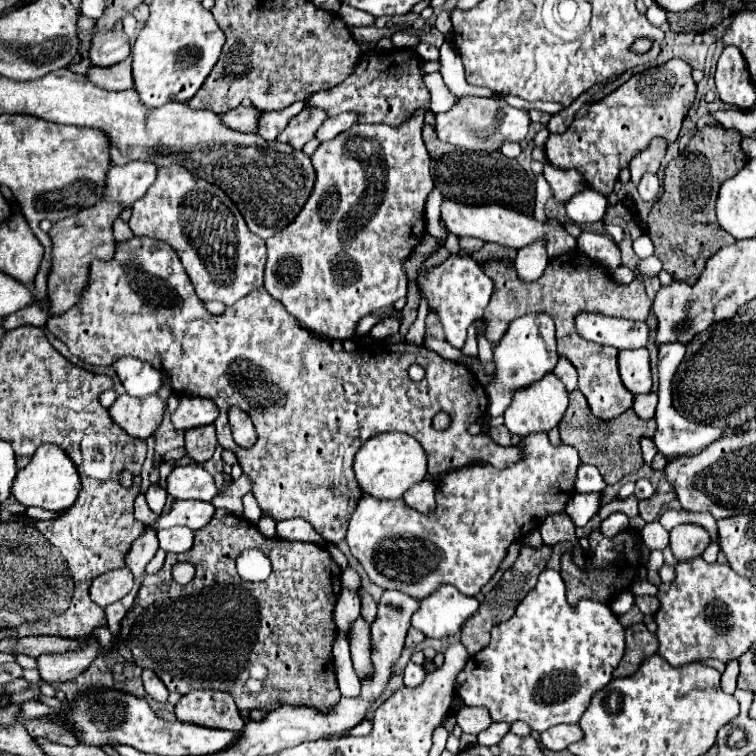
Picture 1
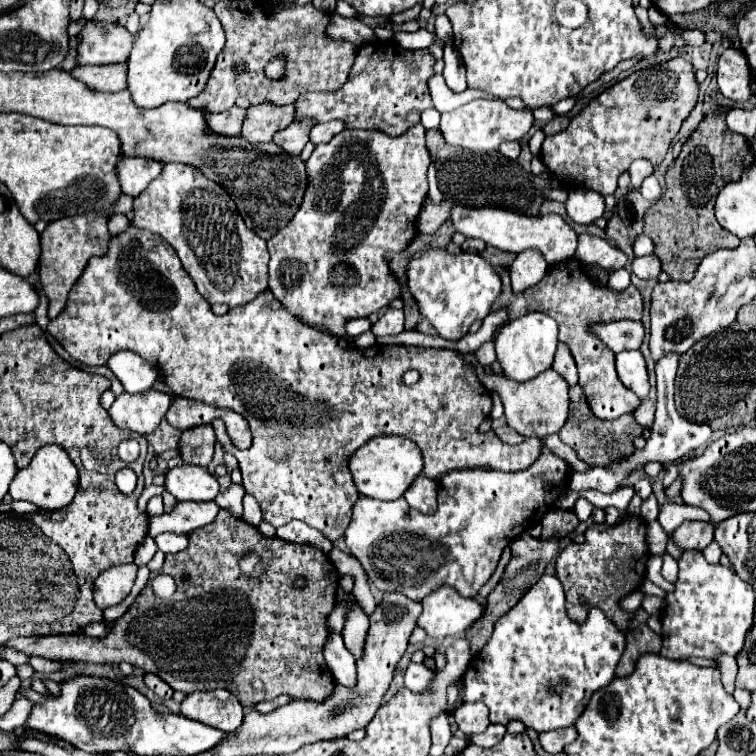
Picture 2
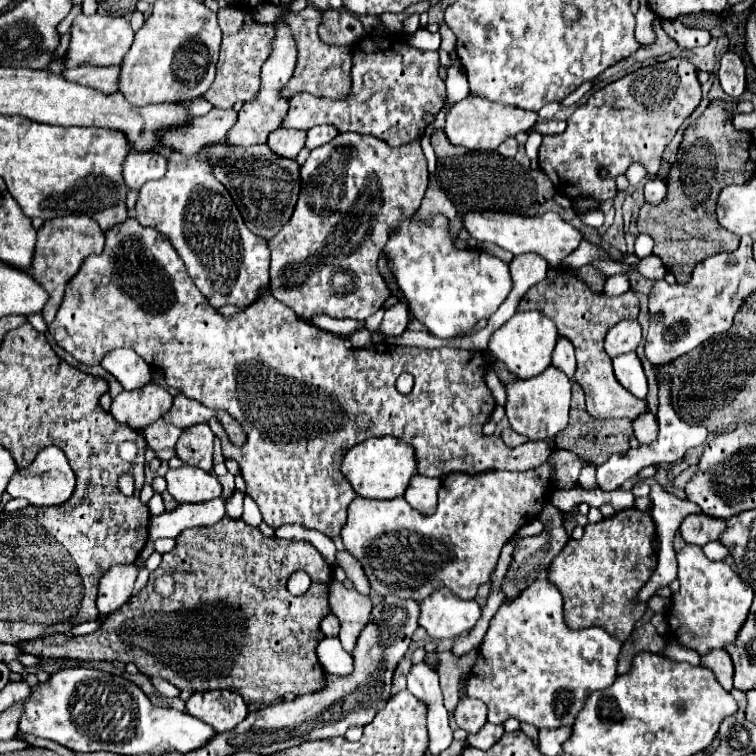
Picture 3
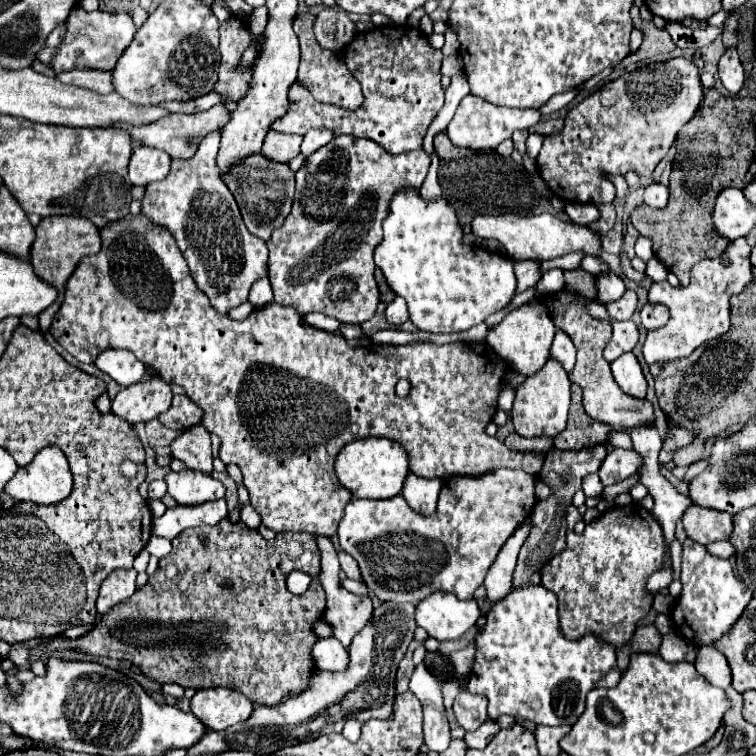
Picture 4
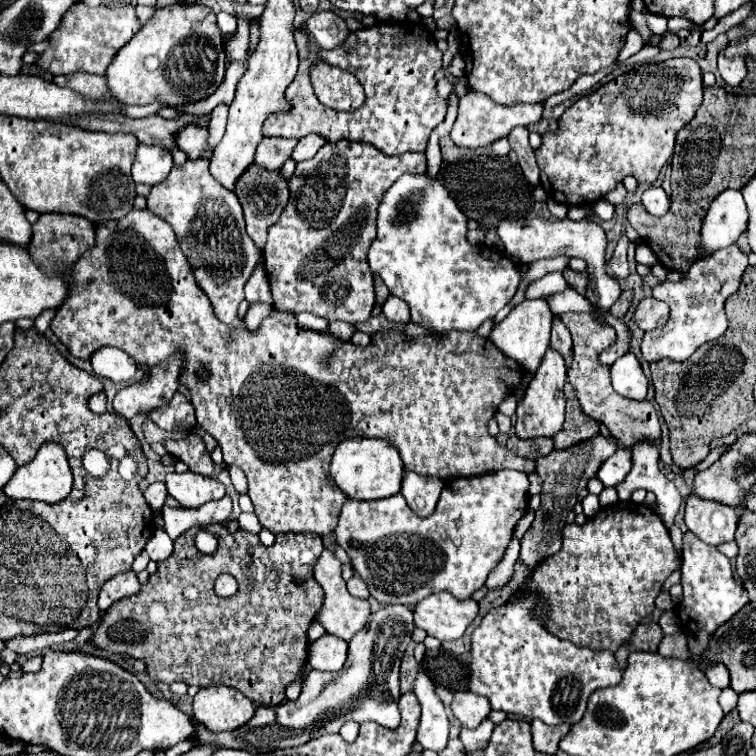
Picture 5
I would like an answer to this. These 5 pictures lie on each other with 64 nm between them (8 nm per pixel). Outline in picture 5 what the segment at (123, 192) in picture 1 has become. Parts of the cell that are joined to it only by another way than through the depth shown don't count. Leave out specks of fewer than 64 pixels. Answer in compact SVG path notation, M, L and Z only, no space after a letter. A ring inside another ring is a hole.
M138 146L136 160L132 164L132 178L136 184L160 184L168 172L172 170L172 152L168 148L156 148L156 146Z

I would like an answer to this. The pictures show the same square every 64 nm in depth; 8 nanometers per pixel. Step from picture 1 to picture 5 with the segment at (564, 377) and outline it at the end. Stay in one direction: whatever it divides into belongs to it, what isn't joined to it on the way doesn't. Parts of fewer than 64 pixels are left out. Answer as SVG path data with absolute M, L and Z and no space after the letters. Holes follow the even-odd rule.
M554 314L554 318L552 318L552 340L550 340L550 346L556 348L566 358L566 366L570 366L570 362L572 362L572 358L570 358L572 338L570 338L568 328L562 324L558 314Z

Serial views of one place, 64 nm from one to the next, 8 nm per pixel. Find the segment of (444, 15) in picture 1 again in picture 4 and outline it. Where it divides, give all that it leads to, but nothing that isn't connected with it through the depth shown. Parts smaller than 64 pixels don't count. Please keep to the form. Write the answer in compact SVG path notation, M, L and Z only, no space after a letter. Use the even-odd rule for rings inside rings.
M446 30L444 38L446 38L446 44L444 44L444 48L442 48L444 56L452 56L452 54L456 54L458 48L460 48L460 42L458 42L456 32L454 32L454 30Z

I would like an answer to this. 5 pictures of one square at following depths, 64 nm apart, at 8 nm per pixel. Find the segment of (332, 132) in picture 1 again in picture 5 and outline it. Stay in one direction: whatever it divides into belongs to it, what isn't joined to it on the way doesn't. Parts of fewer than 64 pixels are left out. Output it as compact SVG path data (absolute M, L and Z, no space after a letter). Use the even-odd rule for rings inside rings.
M308 134L304 138L298 140L296 148L292 150L292 160L294 162L302 162L302 160L308 160L308 158L314 158L314 154L320 150L320 146L324 146L324 138L322 136L316 136L316 134Z

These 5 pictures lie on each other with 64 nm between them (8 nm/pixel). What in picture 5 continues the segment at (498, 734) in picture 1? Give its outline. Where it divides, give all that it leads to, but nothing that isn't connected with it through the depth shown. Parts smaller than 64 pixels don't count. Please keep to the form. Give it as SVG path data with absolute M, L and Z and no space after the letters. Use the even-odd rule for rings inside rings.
M482 720L478 728L464 728L460 726L460 740L464 744L464 750L466 752L476 752L476 750L482 750L486 748L490 736L492 736L492 730L494 730L494 722L492 720Z

